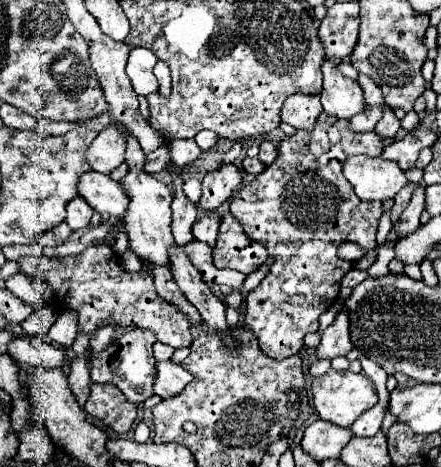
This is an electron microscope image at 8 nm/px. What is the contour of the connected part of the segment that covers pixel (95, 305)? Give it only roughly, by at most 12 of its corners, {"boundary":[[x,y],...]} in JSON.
{"boundary":[[101,244],[67,258],[19,260],[53,286],[91,338],[105,318],[191,346],[185,314],[153,276],[127,272]]}

